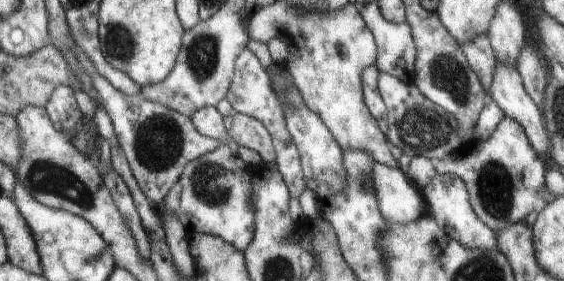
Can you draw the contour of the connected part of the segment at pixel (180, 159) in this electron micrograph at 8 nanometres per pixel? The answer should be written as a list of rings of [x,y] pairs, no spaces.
[[[77,46],[77,50],[79,50],[81,64],[89,70],[89,74],[93,78],[93,86],[99,92],[101,102],[103,102],[109,118],[113,120],[117,140],[125,152],[125,158],[133,170],[133,174],[135,174],[135,180],[137,180],[141,192],[149,198],[149,202],[153,206],[161,208],[171,186],[179,182],[179,178],[183,174],[181,170],[185,168],[187,162],[191,162],[203,154],[215,150],[217,146],[225,144],[225,138],[233,138],[237,146],[245,146],[245,148],[255,150],[263,158],[263,164],[275,164],[277,162],[273,138],[271,138],[269,130],[263,126],[263,122],[259,122],[257,118],[251,118],[245,114],[235,114],[233,124],[223,138],[219,138],[219,140],[207,138],[207,136],[197,132],[197,128],[189,116],[183,116],[183,114],[163,106],[163,104],[145,100],[141,94],[127,96],[125,92],[117,90],[107,78],[97,74],[93,62],[87,58],[87,54],[79,46]]]

